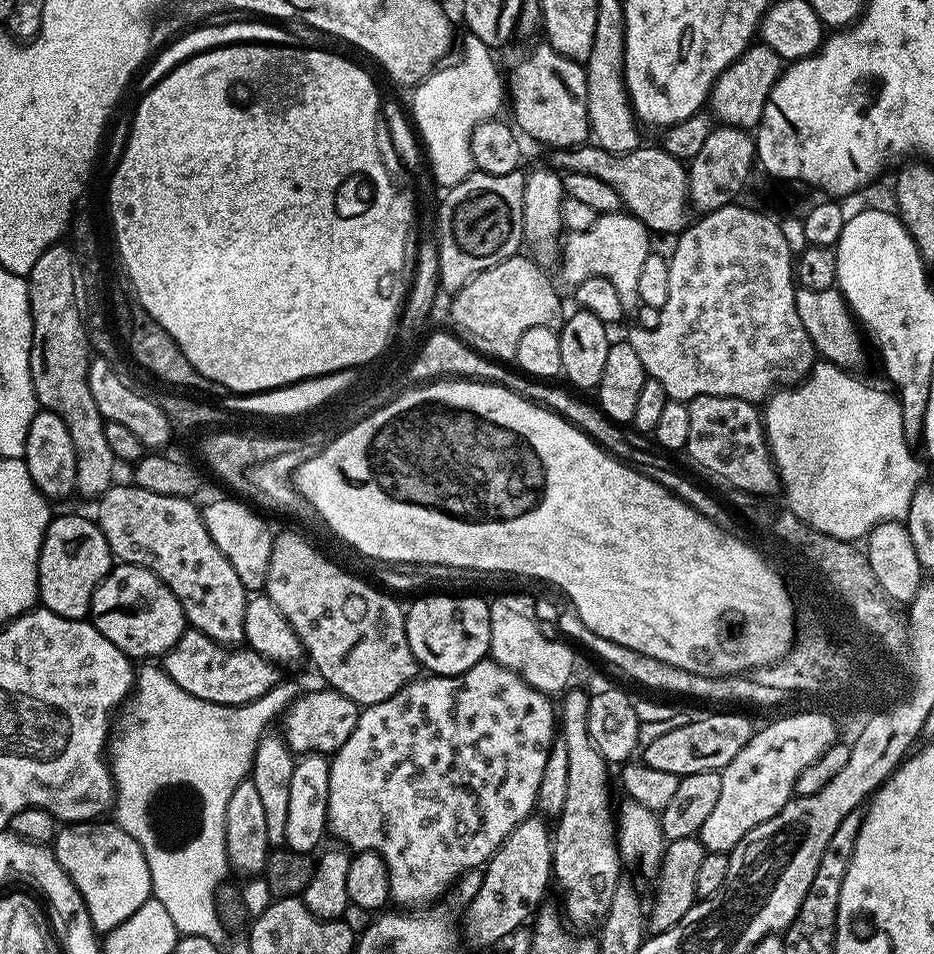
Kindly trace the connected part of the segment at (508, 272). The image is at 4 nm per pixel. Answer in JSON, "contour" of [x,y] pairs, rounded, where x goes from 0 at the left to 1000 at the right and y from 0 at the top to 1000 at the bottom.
{"contour":[[[561,266],[546,268],[516,283],[489,304],[482,317],[484,335],[494,344],[491,347],[513,368],[535,379],[551,378],[555,357],[563,346],[572,342],[599,345],[606,331],[594,300],[582,290],[577,279],[564,273]]]}

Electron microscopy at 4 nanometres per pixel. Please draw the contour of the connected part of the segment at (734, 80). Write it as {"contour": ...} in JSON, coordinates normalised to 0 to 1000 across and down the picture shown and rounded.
{"contour":[[[813,44],[806,45],[763,86],[760,102],[760,113],[762,109],[763,117],[761,121],[772,131],[782,134],[808,135],[816,124],[816,115],[820,111],[824,94],[829,90],[829,86],[833,86],[836,74],[835,59],[829,57],[829,52],[824,52],[824,48]]]}

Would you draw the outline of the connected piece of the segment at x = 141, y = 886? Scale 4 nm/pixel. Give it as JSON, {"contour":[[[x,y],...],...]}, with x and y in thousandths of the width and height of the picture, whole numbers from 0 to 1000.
{"contour":[[[73,862],[61,871],[58,882],[58,892],[60,903],[66,912],[72,914],[77,928],[84,933],[84,937],[90,947],[90,954],[94,958],[94,968],[104,978],[112,979],[122,975],[128,968],[135,966],[137,962],[154,945],[163,939],[163,921],[161,920],[161,910],[156,908],[156,899],[152,895],[152,887],[135,874],[127,864],[117,862]]]}

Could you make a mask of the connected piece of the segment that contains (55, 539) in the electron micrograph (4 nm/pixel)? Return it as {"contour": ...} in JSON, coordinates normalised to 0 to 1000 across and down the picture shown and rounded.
{"contour":[[[61,540],[51,548],[41,585],[41,629],[58,644],[91,649],[99,640],[99,624],[122,594],[122,584],[106,548],[90,541]]]}

